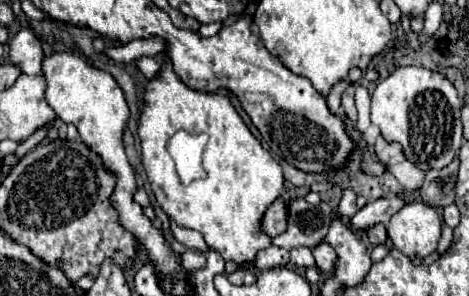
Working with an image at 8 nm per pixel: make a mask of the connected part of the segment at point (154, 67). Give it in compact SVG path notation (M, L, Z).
M143 56L143 58L139 60L139 70L143 72L143 76L145 76L147 80L153 80L153 78L157 78L159 72L161 72L161 62L159 62L159 58Z

